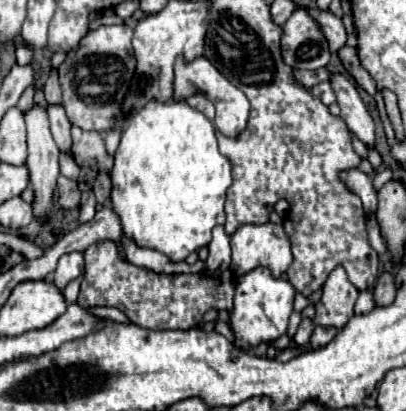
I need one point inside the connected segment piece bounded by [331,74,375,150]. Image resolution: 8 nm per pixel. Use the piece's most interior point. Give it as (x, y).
(353, 110)

